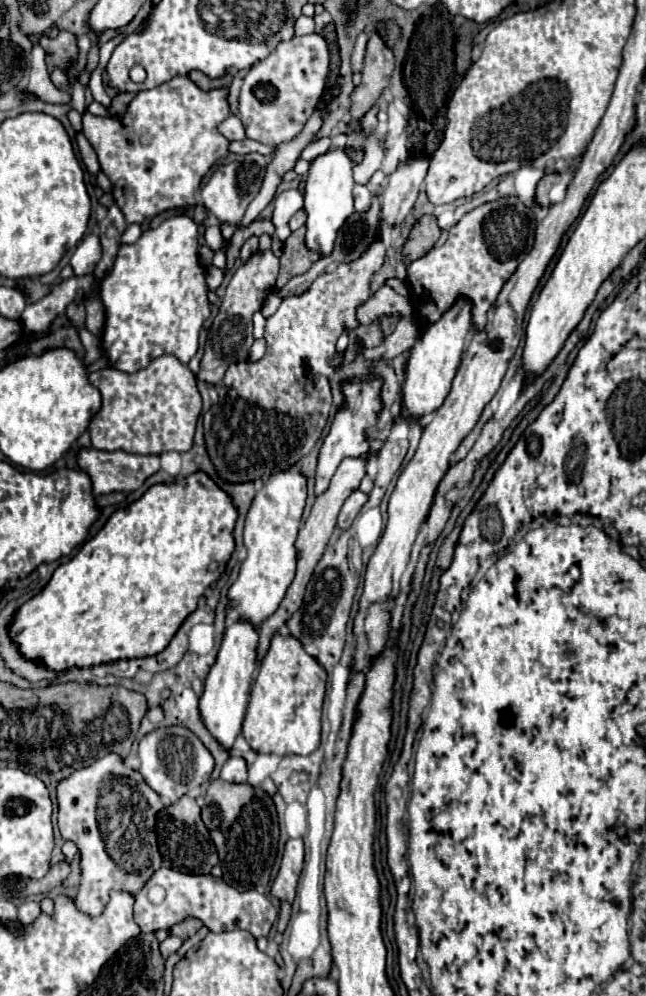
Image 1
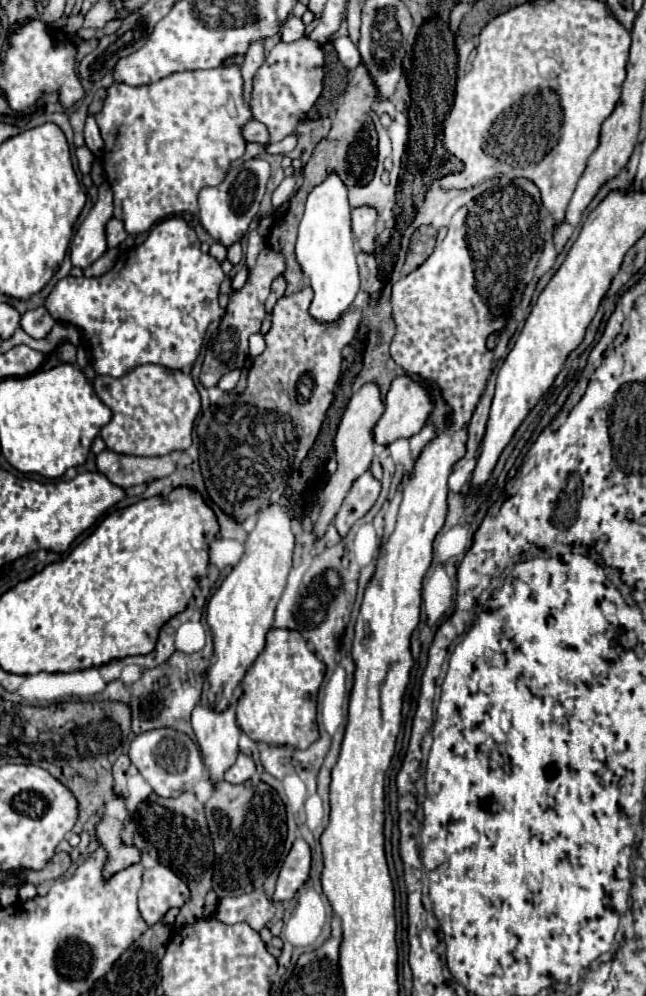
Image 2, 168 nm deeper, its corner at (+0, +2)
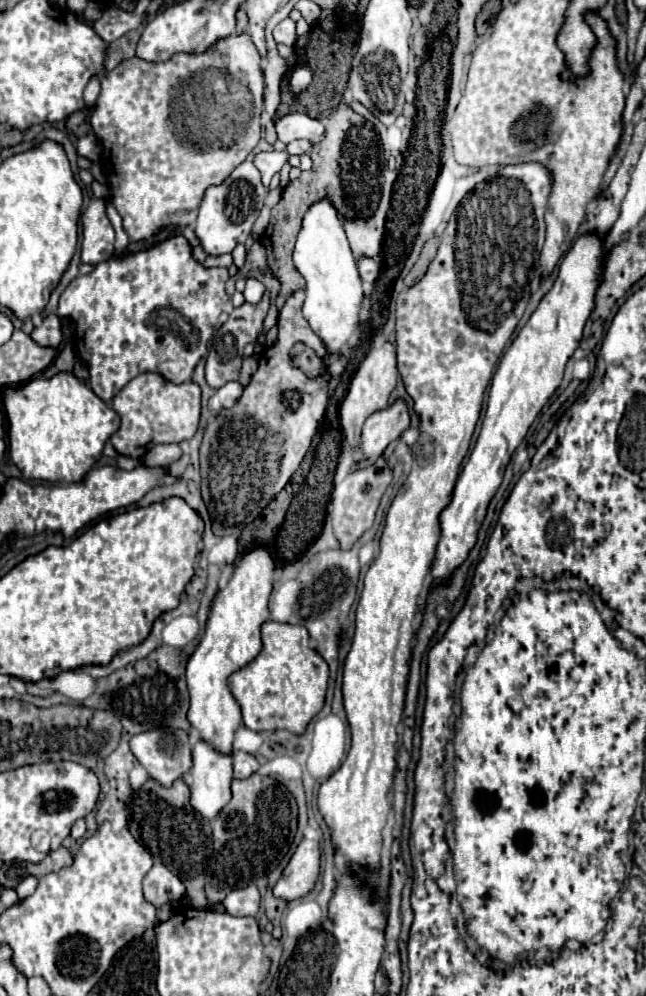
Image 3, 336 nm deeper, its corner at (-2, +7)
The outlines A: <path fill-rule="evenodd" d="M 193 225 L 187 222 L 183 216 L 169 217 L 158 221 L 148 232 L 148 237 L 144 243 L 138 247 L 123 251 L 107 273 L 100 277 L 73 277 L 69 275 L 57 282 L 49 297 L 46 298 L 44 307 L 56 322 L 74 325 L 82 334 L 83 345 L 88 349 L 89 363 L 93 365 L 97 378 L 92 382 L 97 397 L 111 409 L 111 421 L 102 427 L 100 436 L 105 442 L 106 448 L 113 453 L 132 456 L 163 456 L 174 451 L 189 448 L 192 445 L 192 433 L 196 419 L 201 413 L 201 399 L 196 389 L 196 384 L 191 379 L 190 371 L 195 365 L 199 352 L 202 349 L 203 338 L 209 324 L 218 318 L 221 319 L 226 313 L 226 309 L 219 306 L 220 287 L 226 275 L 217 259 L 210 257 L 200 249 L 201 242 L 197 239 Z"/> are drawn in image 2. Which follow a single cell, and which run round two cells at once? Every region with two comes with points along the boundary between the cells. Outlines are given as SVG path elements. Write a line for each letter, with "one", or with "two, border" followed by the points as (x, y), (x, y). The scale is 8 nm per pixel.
A: two, border (188, 374), (160, 364), (147, 363), (136, 366), (122, 376), (98, 376)

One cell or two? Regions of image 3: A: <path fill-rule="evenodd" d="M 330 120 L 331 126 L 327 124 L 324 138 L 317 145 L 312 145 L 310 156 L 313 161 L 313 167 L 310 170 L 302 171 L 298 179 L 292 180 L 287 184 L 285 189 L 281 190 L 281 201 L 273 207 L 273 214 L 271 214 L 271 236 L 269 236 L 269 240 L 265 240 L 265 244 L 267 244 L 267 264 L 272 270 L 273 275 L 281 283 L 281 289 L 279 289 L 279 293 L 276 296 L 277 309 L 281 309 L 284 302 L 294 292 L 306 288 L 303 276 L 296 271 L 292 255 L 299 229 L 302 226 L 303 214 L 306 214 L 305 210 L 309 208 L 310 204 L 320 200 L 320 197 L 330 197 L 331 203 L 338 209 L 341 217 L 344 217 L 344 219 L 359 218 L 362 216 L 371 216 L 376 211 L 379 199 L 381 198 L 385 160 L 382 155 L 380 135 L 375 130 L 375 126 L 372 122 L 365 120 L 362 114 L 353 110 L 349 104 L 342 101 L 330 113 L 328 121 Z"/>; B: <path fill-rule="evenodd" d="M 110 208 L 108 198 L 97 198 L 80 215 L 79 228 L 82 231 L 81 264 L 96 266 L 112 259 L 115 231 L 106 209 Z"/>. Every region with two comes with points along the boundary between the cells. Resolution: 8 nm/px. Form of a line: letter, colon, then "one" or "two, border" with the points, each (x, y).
A: one
B: one

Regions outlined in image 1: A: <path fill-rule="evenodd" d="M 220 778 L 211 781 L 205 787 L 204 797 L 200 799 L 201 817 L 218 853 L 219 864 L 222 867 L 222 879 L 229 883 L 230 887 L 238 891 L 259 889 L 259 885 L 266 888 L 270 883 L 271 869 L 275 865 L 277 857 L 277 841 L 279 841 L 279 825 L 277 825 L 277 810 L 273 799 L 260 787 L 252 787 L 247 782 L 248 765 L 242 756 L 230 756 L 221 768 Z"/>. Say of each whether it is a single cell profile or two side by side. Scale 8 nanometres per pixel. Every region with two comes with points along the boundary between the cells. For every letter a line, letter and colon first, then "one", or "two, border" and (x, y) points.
A: two, border (219, 778), (226, 782), (245, 782)

